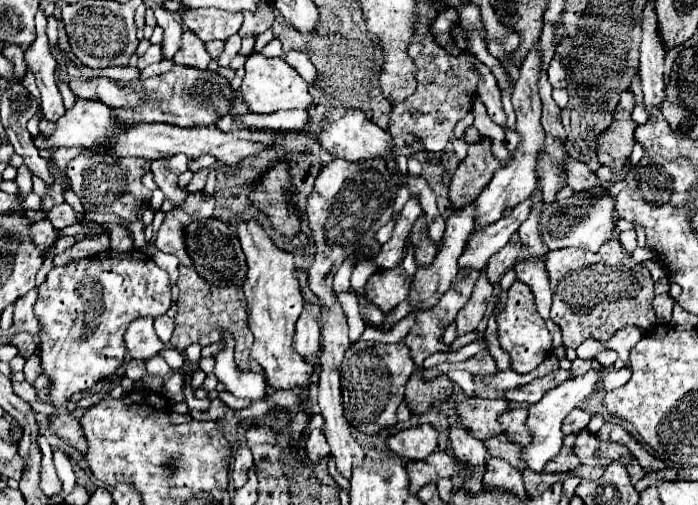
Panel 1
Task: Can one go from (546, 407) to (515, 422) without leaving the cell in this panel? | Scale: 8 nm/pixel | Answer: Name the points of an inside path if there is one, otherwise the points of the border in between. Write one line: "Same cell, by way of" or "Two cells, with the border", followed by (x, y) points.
Two cells, with the border (522, 447), (527, 446), (527, 444), (531, 442), (531, 436), (529, 436), (529, 431), (526, 429), (525, 424), (528, 409)

